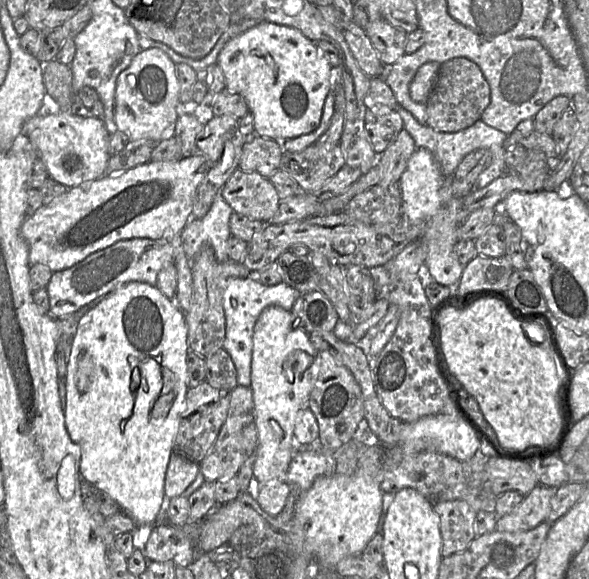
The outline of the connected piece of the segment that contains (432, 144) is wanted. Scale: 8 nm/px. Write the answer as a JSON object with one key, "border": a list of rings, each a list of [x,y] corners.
{"border":[[[401,105],[397,106],[397,112],[403,121],[403,128],[405,128],[413,138],[416,147],[425,148],[431,152],[436,160],[440,171],[445,177],[452,177],[463,158],[470,152],[477,149],[485,149],[491,155],[489,165],[480,173],[474,189],[483,188],[492,182],[494,179],[506,173],[505,152],[503,142],[508,137],[506,133],[488,126],[481,120],[477,120],[470,127],[462,129],[457,132],[440,132],[427,124],[419,122],[409,111],[404,109]]]}

